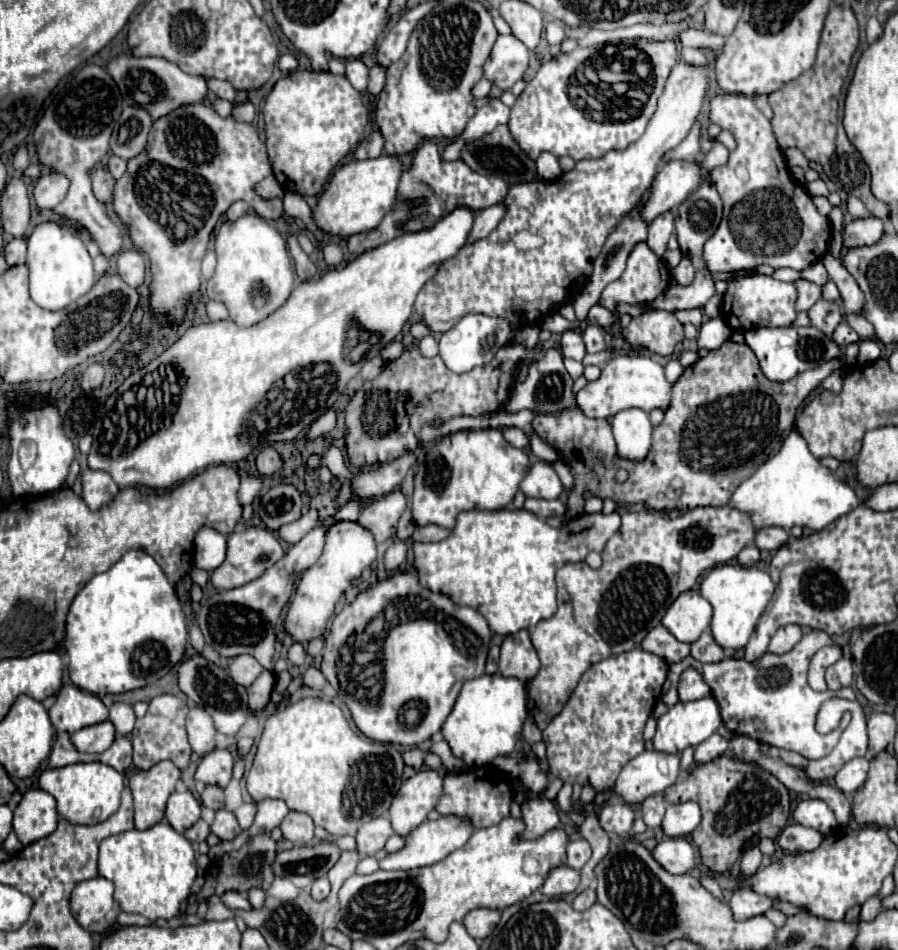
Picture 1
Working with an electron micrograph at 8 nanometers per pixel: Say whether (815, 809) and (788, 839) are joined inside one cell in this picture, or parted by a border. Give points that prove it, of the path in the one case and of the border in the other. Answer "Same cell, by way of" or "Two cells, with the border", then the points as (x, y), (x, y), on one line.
Two cells, with the border (792, 822), (801, 824), (801, 826), (806, 826), (807, 828), (815, 828), (815, 830), (819, 830), (819, 832), (823, 832), (823, 834), (826, 835)

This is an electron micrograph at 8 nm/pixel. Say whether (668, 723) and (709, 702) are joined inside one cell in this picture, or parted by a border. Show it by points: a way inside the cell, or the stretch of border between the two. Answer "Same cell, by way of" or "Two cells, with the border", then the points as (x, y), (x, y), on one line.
Same cell, by way of (690, 717)

